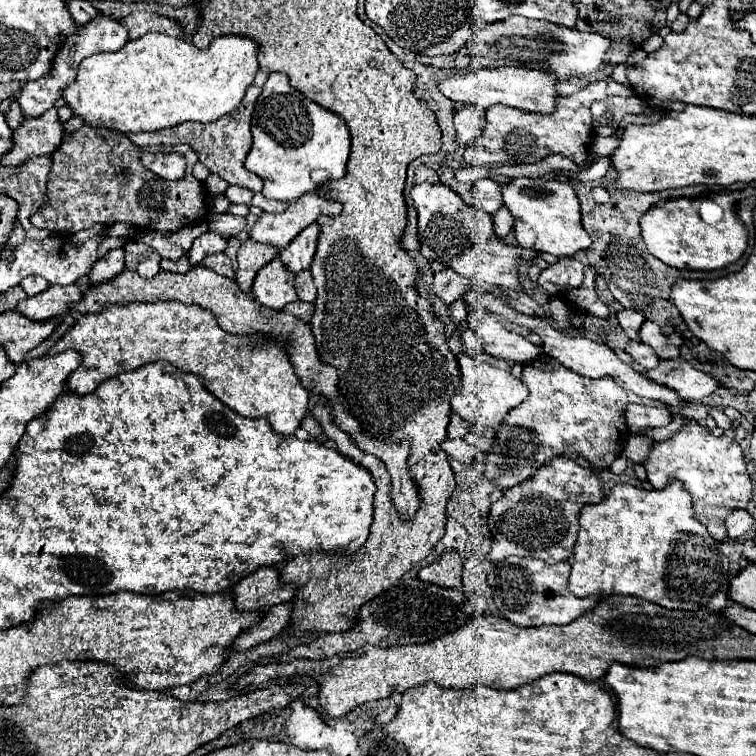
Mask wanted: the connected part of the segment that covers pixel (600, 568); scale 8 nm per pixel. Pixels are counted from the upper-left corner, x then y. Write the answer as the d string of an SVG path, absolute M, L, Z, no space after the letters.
M671 482L667 488L663 490L643 490L643 488L635 488L629 484L617 484L599 504L589 504L583 506L581 514L579 514L579 536L577 536L577 544L575 544L575 556L571 558L571 578L569 578L569 590L577 596L577 598L585 598L585 596L593 596L593 594L621 594L621 596L635 596L635 598L643 598L649 600L653 604L659 604L663 608L677 608L677 610L725 610L729 606L729 598L727 598L727 590L729 590L729 560L719 552L719 544L717 540L713 540L707 532L707 528L695 518L695 510L691 504L691 496L685 490L685 486L681 482Z

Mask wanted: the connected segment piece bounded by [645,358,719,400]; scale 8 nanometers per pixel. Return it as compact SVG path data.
M681 358L659 360L659 366L645 370L645 376L661 386L675 390L683 400L701 400L719 388L717 380L695 370Z

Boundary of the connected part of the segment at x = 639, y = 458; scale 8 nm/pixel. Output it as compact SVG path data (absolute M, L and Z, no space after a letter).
M633 434L633 436L629 436L629 440L627 440L625 448L623 448L623 456L627 456L635 464L641 464L647 458L647 454L649 454L651 444L653 444L651 440Z

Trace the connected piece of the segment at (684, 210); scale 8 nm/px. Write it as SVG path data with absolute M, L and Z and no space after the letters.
M719 192L708 198L675 198L667 200L663 206L653 206L647 210L647 214L641 216L641 234L647 250L663 264L679 270L719 270L737 262L747 248L747 228L737 218L734 210L738 192Z

